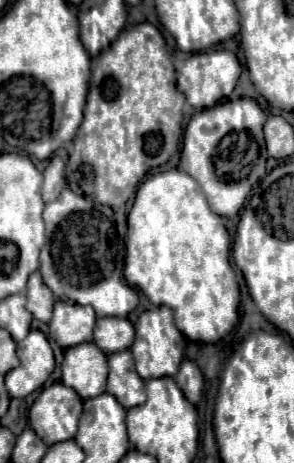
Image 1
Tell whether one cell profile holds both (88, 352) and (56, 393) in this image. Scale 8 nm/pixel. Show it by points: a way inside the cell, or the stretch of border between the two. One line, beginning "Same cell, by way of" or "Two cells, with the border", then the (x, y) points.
Two cells, with the border (61, 381), (64, 385), (66, 385), (66, 387), (71, 387), (72, 389), (74, 389), (74, 391), (78, 393), (78, 395), (83, 400)

